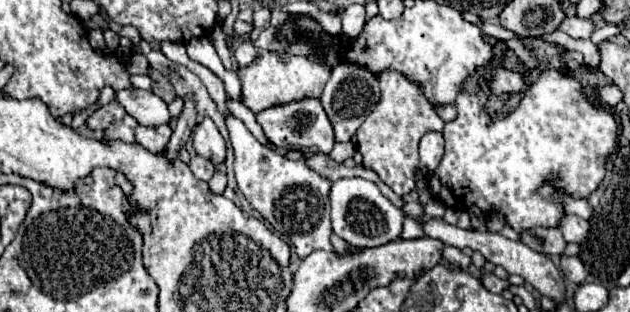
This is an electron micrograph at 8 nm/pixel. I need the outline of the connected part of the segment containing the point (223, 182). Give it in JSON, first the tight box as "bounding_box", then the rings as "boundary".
{"bounding_box":[209,170,227,194],"boundary":[[[215,170],[215,174],[213,174],[213,178],[209,180],[209,188],[215,192],[215,194],[223,194],[223,190],[225,190],[225,186],[227,186],[227,176],[223,174],[223,172],[219,172],[219,170]]]}

